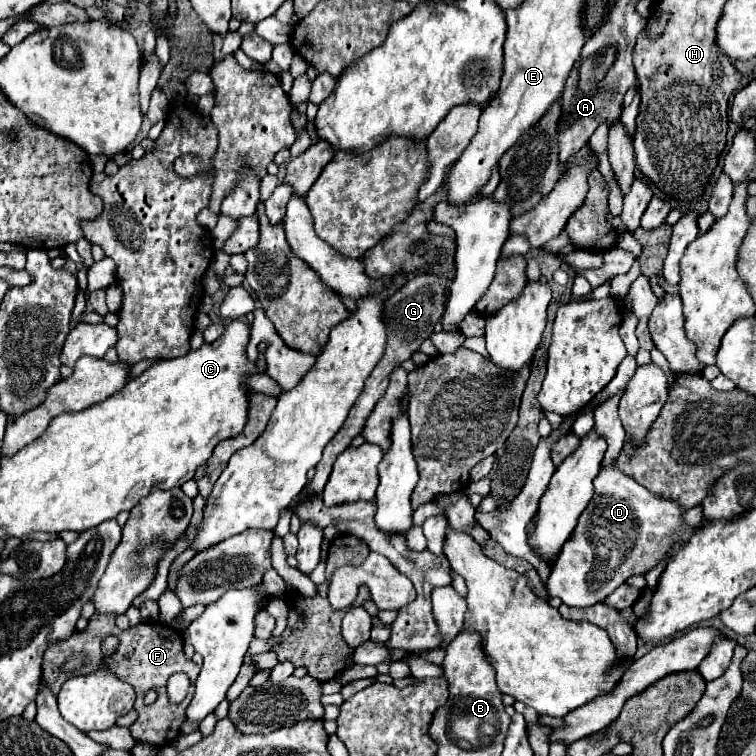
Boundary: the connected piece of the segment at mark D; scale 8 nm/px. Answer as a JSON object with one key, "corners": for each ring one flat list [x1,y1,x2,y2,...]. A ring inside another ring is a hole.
{"corners":[[621,390,594,411,594,428,600,436,602,436,608,448,604,455,604,462,600,468,600,474,594,480,594,496,588,504,588,508,580,514,578,524,570,536,570,540,562,546,562,552,558,556,558,560,552,566,546,590,548,596,558,596,566,606,574,606,574,608,586,608,586,606,594,606,604,602,620,584,624,584,630,576,636,574,646,574,648,570,652,570,662,558,664,554,672,548,672,544,676,540,688,540,696,528,692,526,684,526,682,522,682,510,676,502,672,500,664,500,654,496,652,492,648,492,644,486,640,486,636,480,632,480,630,476,622,474,614,465,615,458,621,451,626,436,625,430,619,419,617,407,625,390]]}

